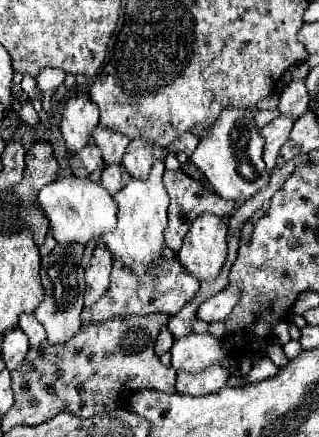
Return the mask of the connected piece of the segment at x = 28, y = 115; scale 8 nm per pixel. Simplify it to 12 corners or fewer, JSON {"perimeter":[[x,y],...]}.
{"perimeter":[[25,101],[19,117],[31,125],[39,123],[39,115],[31,101]]}

